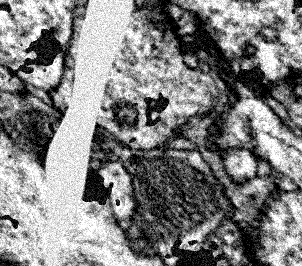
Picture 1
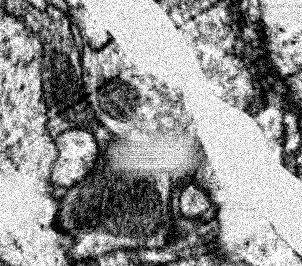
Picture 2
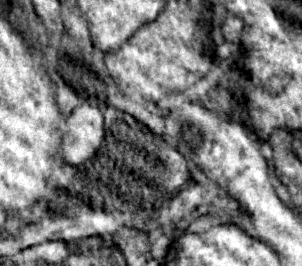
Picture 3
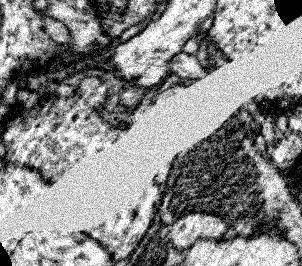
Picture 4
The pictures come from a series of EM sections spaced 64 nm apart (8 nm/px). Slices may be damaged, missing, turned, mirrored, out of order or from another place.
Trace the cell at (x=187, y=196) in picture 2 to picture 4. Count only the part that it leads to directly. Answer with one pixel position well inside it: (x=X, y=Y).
(x=186, y=66)

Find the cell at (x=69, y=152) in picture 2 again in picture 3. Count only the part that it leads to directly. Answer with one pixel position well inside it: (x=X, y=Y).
(x=85, y=134)

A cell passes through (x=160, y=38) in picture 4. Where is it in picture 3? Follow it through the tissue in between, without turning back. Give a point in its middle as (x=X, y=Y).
(x=231, y=158)

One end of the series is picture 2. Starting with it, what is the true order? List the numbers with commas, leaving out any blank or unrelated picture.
2, 1, 4, 3

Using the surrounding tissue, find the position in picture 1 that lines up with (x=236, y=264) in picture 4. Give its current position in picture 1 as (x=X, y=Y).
(x=77, y=235)

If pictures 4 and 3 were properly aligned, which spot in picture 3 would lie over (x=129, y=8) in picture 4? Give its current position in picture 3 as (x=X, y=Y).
(x=292, y=158)

